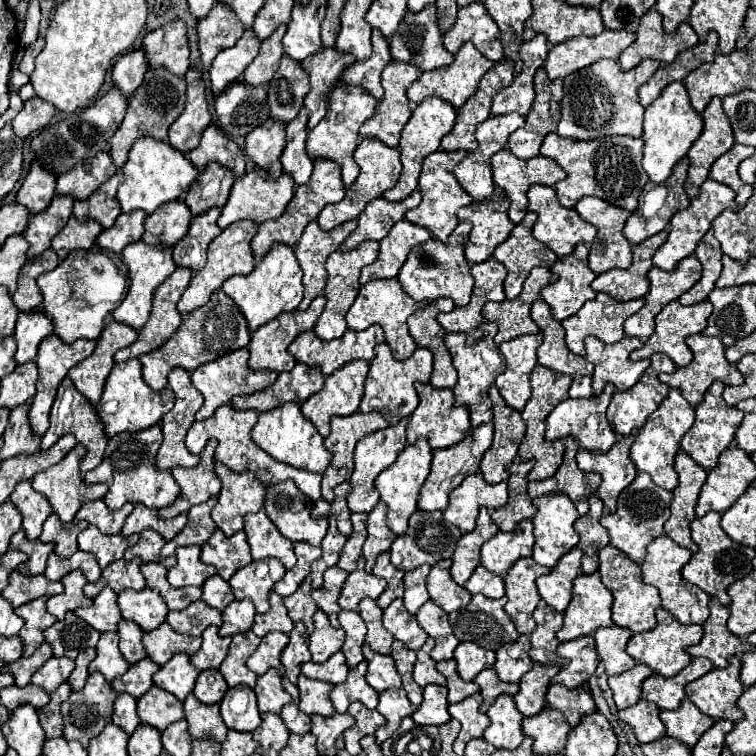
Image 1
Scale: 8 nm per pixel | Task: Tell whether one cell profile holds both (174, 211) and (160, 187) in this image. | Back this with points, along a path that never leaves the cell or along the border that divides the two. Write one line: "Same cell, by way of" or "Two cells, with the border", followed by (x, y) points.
Two cells, with the border (147, 214), (155, 213), (156, 209), (160, 208), (160, 205), (168, 204), (170, 201), (177, 201), (183, 199)

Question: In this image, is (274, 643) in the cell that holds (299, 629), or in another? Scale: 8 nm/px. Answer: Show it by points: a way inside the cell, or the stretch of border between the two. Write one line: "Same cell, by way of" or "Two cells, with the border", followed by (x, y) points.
Two cells, with the border (284, 675), (285, 667), (282, 665), (281, 656), (284, 652), (284, 649), (288, 646), (289, 634)

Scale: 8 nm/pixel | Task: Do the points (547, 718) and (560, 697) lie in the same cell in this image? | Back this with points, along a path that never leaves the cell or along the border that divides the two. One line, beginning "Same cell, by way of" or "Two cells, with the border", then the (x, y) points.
Two cells, with the border (547, 704), (559, 709), (573, 728)

